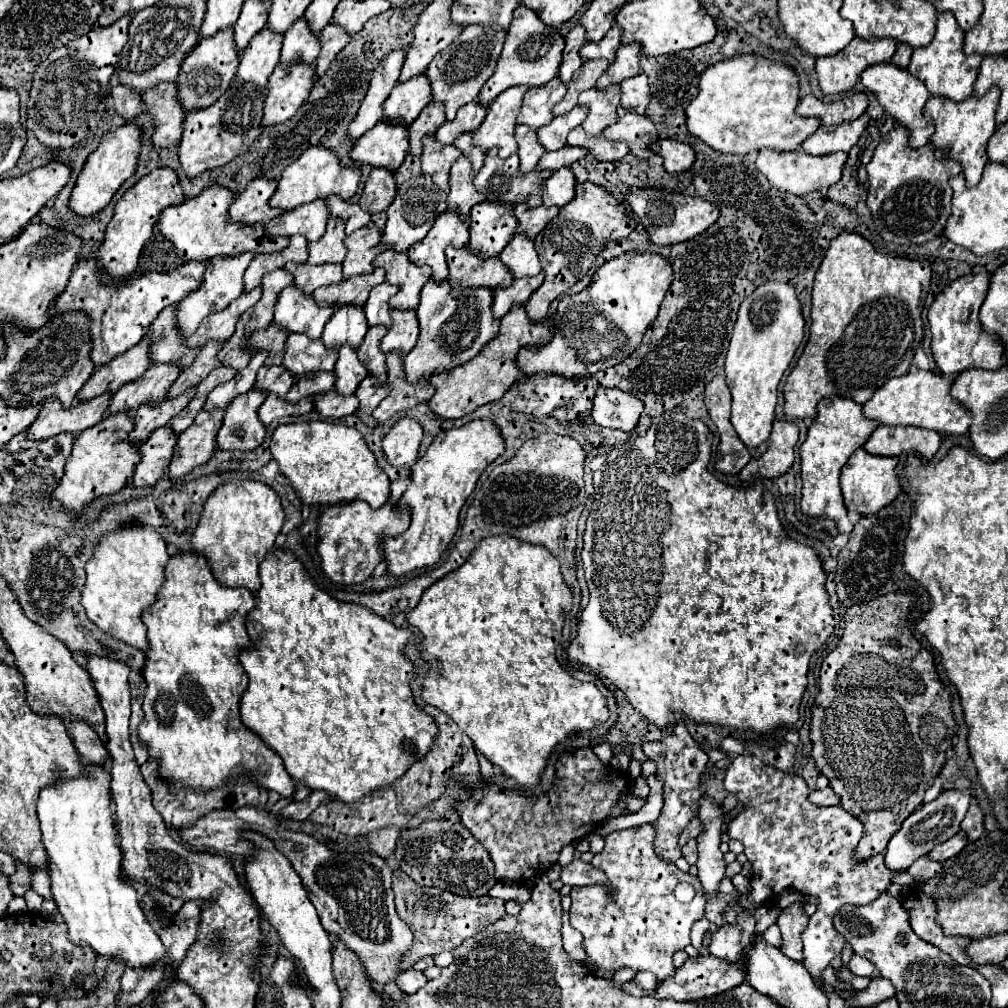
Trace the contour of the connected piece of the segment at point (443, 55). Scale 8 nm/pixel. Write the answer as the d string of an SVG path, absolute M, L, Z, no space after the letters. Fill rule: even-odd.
M470 24L448 48L444 48L430 62L426 76L430 78L432 84L432 98L442 100L442 104L446 106L446 120L454 120L458 108L462 108L464 104L468 104L480 94L480 88L486 84L488 76L496 68L504 38L506 38L506 30L500 32L498 26L492 30L490 26Z

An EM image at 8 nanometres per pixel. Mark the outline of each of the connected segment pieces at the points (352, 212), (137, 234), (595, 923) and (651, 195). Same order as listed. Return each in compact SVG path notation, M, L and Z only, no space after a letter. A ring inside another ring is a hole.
M328 196L328 208L332 216L342 216L346 220L346 234L366 226L370 222L370 214L364 212L358 202L342 200L340 196Z
M156 168L150 174L146 174L134 188L130 188L116 204L114 218L108 224L104 244L98 250L98 258L104 266L104 270L112 278L124 278L132 274L138 266L138 256L144 248L144 244L150 240L154 226L158 224L158 218L164 208L170 204L178 204L184 200L184 192L178 180L178 174L172 168Z
M642 824L606 836L606 846L592 858L592 864L606 872L610 884L616 888L616 900L610 900L602 886L572 888L570 924L582 932L584 950L598 968L648 970L662 982L676 972L672 956L690 944L692 924L704 918L706 894L696 876L678 870L656 854L654 838L654 824ZM678 882L690 882L696 888L698 894L690 904L682 904L674 898Z
M642 188L638 192L630 192L626 196L626 202L630 204L632 212L642 220L642 224L646 224L650 240L654 240L654 244L658 244L658 246L668 246L668 244L678 244L678 242L690 240L690 238L698 236L700 232L704 232L706 228L710 228L720 216L718 206L714 206L698 196L674 194L674 192L660 190L660 188Z

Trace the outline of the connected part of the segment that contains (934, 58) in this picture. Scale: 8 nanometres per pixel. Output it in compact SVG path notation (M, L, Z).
M942 12L938 14L938 26L936 26L934 40L924 48L914 50L908 70L912 76L916 76L918 80L926 84L932 96L946 96L956 102L966 100L974 92L974 82L978 76L982 54L964 54L962 46L964 46L962 28L958 28L958 22L954 20L954 16L950 16L950 12Z

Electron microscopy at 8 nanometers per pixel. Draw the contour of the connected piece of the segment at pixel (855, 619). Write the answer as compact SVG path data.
M890 592L882 598L874 598L870 602L850 606L846 610L846 616L844 616L844 620L846 620L844 634L842 634L838 646L824 658L822 668L820 668L820 692L818 692L818 696L814 700L814 706L812 706L812 726L810 726L812 758L818 766L818 770L828 776L830 788L840 796L840 804L864 824L864 836L862 836L860 844L854 850L856 860L868 860L868 858L872 858L872 856L886 850L890 838L900 830L902 822L922 804L924 792L934 784L942 764L946 762L946 750L952 748L950 736L952 736L952 730L954 730L956 722L954 722L954 714L952 714L950 692L938 678L938 672L936 672L936 666L934 666L934 654L930 650L926 650L924 644L920 640L916 640L912 630L908 628L910 610L916 608L916 606L918 606L918 598L916 598L914 592Z

